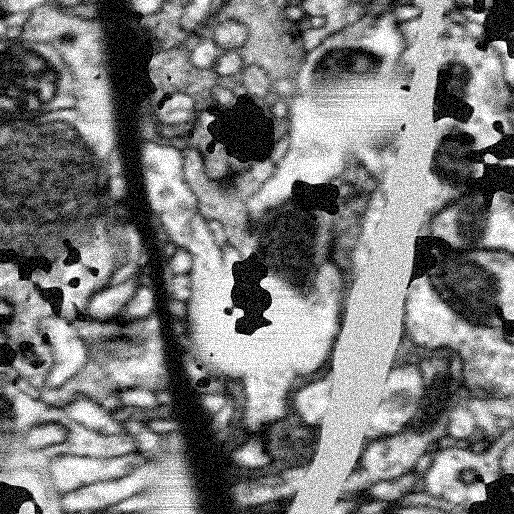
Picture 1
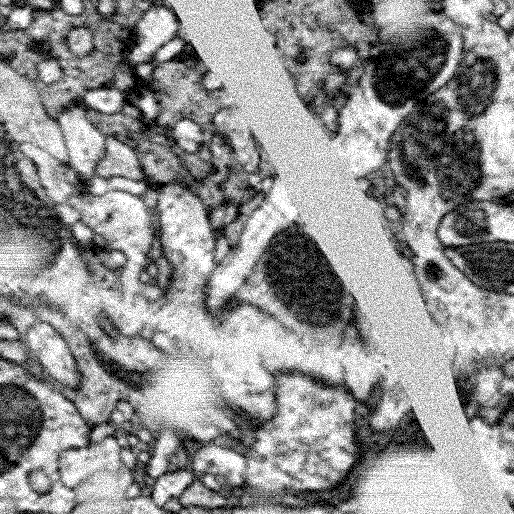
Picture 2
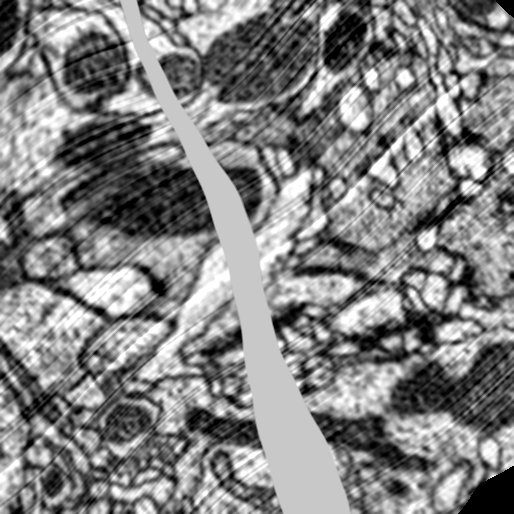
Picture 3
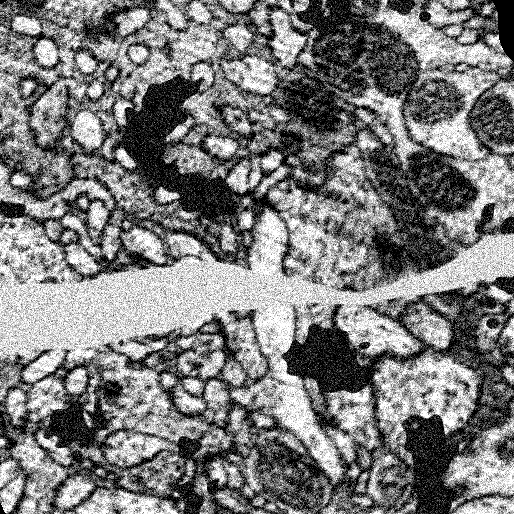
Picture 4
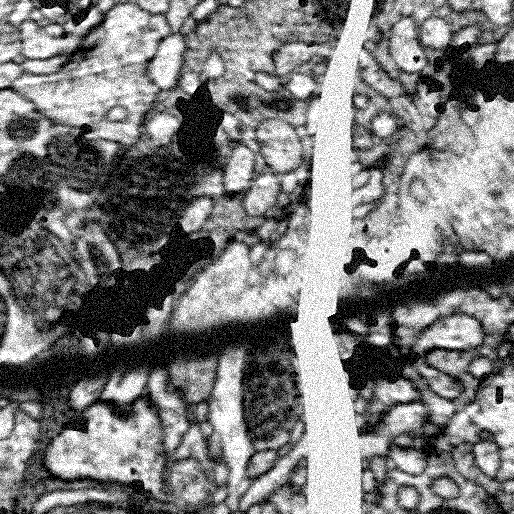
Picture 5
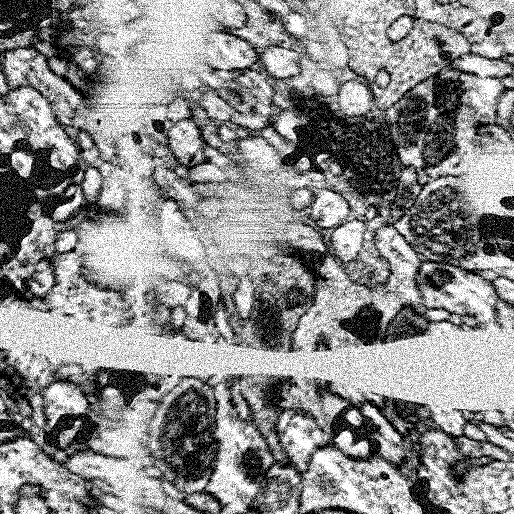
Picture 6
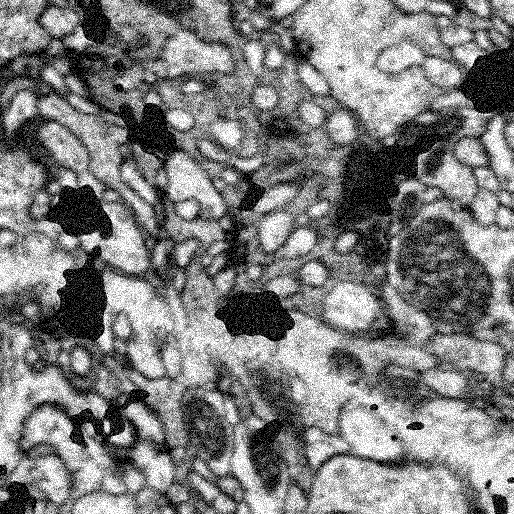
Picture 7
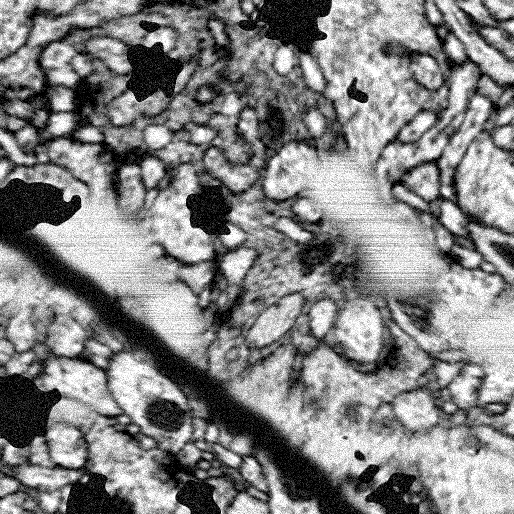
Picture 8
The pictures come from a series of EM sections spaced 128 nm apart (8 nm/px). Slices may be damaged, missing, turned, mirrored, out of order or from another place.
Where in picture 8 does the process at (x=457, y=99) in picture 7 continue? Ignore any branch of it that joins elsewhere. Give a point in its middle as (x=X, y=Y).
(x=423, y=121)

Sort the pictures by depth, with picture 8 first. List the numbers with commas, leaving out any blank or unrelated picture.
8, 7, 6, 5, 4, 3, 2, 1

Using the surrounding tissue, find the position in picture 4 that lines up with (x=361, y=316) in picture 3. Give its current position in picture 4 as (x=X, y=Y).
(x=150, y=249)

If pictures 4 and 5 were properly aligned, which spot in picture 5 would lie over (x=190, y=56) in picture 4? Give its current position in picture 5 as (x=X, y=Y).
(x=227, y=98)

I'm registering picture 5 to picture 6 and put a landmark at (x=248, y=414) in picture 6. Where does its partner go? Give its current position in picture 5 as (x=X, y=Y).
(x=211, y=381)

